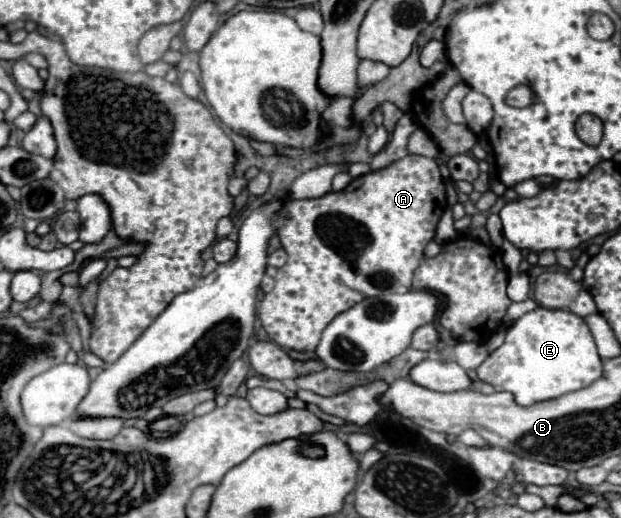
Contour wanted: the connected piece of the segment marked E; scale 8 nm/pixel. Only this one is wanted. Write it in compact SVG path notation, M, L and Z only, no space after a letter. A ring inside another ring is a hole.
M545 307L517 319L507 329L503 345L477 367L479 381L493 385L495 391L511 393L515 403L523 407L589 387L601 375L603 363L587 323L571 311L547 311Z

